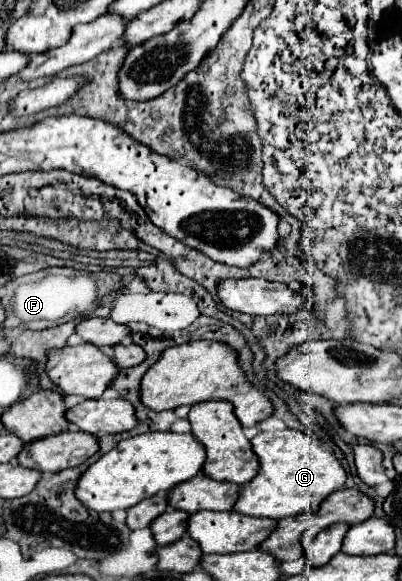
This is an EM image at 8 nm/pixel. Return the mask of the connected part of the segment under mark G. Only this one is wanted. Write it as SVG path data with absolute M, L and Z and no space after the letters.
M288 428L264 432L252 438L252 450L258 456L260 470L256 478L240 488L238 500L234 504L234 512L238 514L280 520L286 516L316 512L328 494L344 488L344 468L332 452L320 448L320 439L314 432L304 434Z

